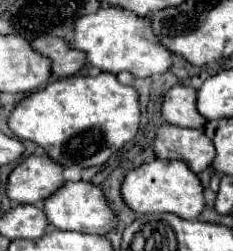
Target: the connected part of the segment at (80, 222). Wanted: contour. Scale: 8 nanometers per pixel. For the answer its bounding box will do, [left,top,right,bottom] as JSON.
[43,181,115,235]

